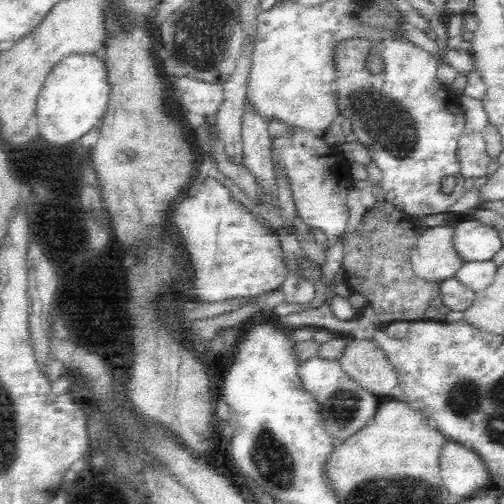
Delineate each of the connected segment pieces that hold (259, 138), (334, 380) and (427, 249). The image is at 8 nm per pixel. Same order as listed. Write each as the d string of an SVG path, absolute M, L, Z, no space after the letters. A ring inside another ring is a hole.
M247 102L242 120L242 161L266 183L266 187L270 185L276 187L272 172L272 138L269 136L267 127L261 118L257 118L253 112L249 112Z
M312 356L296 365L296 374L301 387L317 405L318 423L324 426L324 431L335 442L335 446L368 425L382 402L380 395L366 390L344 374L334 359Z
M438 226L419 235L411 252L416 278L439 285L454 277L463 262L449 243L451 230L449 226Z

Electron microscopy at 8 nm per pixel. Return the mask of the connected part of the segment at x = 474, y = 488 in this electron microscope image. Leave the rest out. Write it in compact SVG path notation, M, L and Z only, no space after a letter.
M444 440L438 461L445 488L454 500L468 498L493 481L476 452L455 440Z

